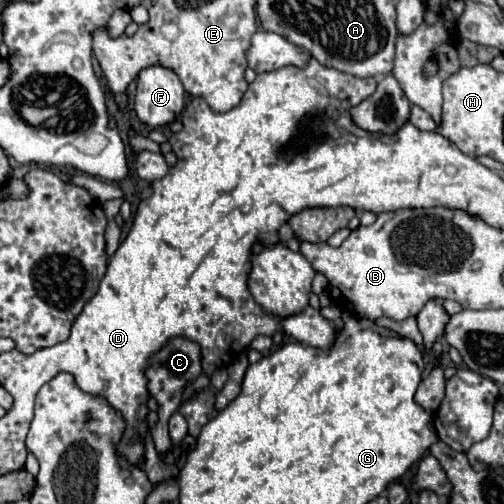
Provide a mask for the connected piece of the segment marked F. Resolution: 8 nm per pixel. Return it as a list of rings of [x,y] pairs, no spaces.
[[[147,66],[137,76],[135,112],[151,128],[171,124],[185,106],[185,90],[175,70]]]

